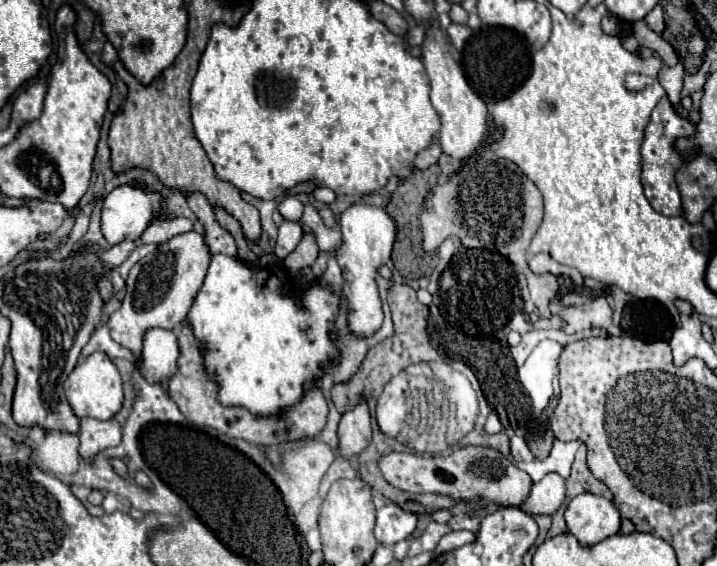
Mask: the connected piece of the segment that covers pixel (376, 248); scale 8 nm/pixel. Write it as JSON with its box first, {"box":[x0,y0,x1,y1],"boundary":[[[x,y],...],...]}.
{"box":[336,203,396,335],"boundary":[[[354,203],[340,213],[340,229],[344,245],[336,251],[336,257],[344,271],[344,295],[352,305],[352,315],[348,325],[358,335],[372,335],[382,325],[382,305],[374,281],[376,267],[384,265],[390,259],[396,227],[384,207],[370,203]]]}

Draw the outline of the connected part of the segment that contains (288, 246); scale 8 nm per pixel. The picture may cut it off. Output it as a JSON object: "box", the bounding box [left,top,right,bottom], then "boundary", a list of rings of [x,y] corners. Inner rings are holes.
{"box":[274,221,303,257],"boundary":[[[282,221],[278,227],[278,239],[274,245],[274,255],[276,257],[286,257],[290,255],[296,245],[299,244],[303,236],[303,231],[299,222]]]}

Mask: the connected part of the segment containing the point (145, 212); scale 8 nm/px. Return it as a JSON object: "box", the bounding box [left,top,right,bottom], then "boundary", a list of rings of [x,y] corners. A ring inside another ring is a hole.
{"box":[100,181,164,245],"boundary":[[[130,181],[124,183],[120,187],[116,187],[114,191],[110,191],[104,197],[104,205],[102,205],[102,217],[100,217],[100,229],[104,239],[110,245],[118,245],[126,239],[138,239],[142,235],[142,231],[152,223],[152,219],[156,217],[156,213],[160,211],[164,197],[156,191],[148,191],[140,181]]]}

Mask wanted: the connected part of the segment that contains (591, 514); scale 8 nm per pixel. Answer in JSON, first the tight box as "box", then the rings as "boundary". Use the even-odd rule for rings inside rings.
{"box":[566,493,620,545],"boundary":[[[582,493],[568,503],[566,525],[582,545],[594,545],[618,533],[620,513],[606,497]]]}

